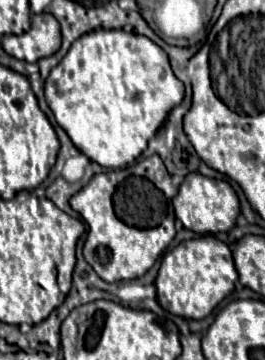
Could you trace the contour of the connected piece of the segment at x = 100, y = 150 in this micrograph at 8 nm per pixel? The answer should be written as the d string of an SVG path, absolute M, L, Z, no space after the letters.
M93 30L89 34L83 34L79 40L75 40L71 44L71 50L65 54L65 58L51 70L49 74L49 82L45 80L45 100L47 100L47 94L49 94L49 108L57 120L59 126L63 126L63 130L67 132L67 136L71 138L71 142L75 142L75 148L79 152L83 152L89 160L97 162L99 166L103 168L125 168L129 164L133 164L141 152L147 148L147 142L149 138L157 132L157 128L165 122L167 114L173 110L173 106L179 106L183 102L183 96L185 96L185 90L183 90L183 84L175 78L171 66L169 66L169 58L167 54L155 44L151 42L149 38L145 36L137 36L133 32L125 32L125 30Z

